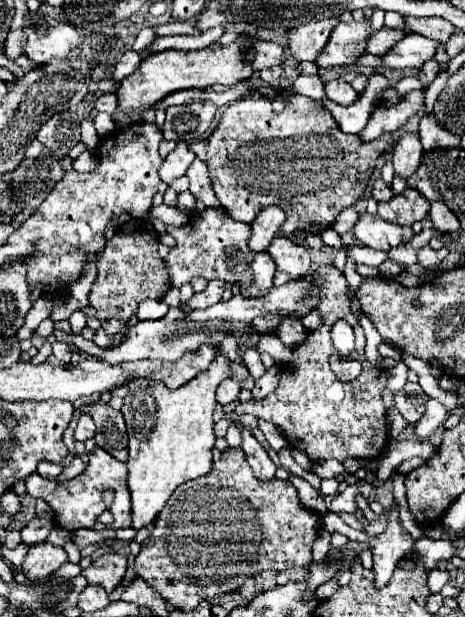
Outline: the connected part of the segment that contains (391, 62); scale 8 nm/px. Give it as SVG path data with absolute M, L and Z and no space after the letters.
M411 33L395 43L395 47L391 47L391 51L387 51L387 55L381 55L379 59L383 61L385 69L419 69L429 57L435 55L437 45L439 43L433 39Z

